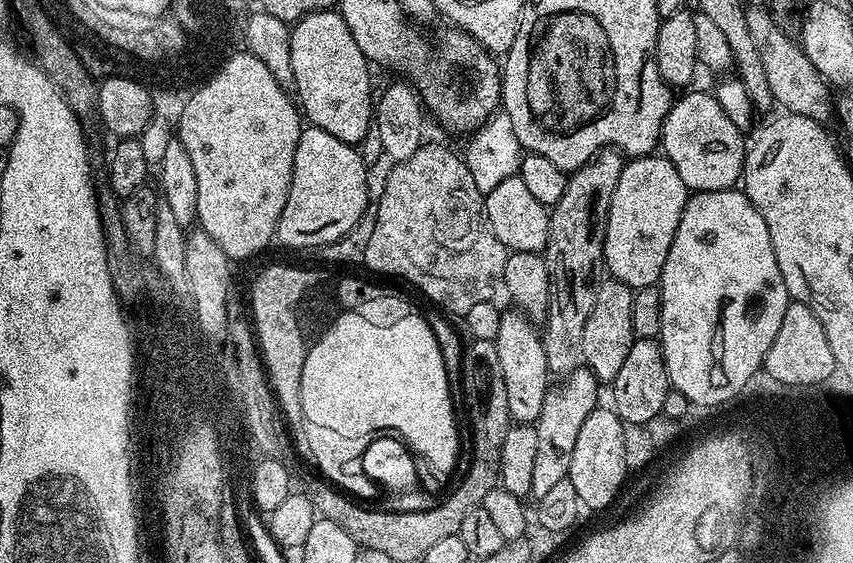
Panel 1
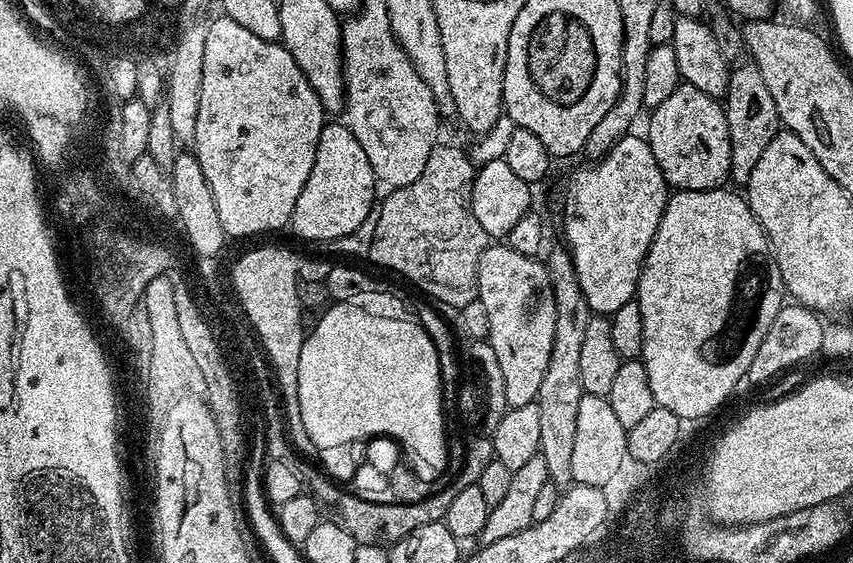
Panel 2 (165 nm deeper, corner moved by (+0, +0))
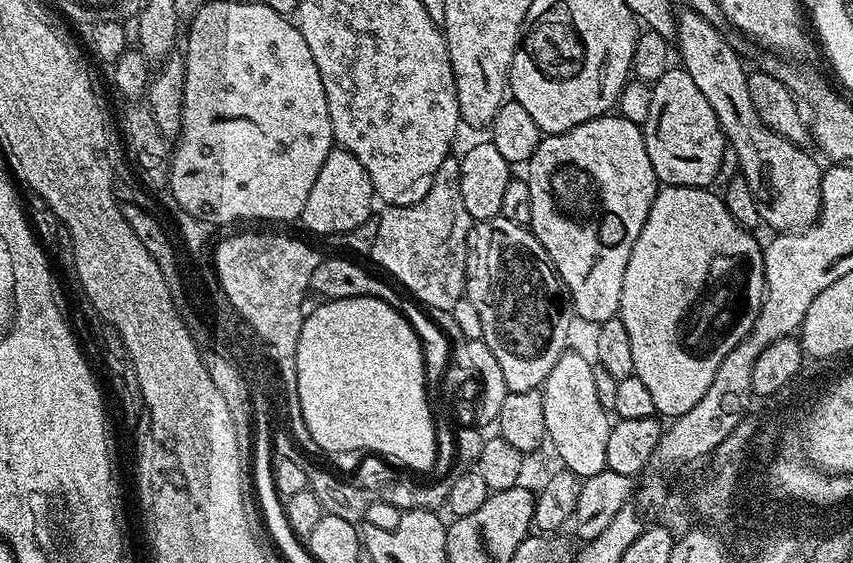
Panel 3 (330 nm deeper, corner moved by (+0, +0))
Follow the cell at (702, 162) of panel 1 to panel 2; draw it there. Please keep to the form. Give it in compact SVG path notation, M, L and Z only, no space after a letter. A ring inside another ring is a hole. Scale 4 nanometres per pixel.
M682 82L662 106L651 109L649 116L646 139L669 189L705 192L721 187L729 179L730 130L717 97L702 94L702 90Z

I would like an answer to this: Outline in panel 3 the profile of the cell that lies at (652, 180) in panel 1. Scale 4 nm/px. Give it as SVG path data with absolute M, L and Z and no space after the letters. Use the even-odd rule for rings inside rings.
M618 114L599 116L562 134L545 135L526 165L530 186L530 231L546 250L572 299L572 311L591 326L599 326L620 311L622 274L630 262L630 250L646 226L650 206L658 191L654 166L646 154L644 129Z

